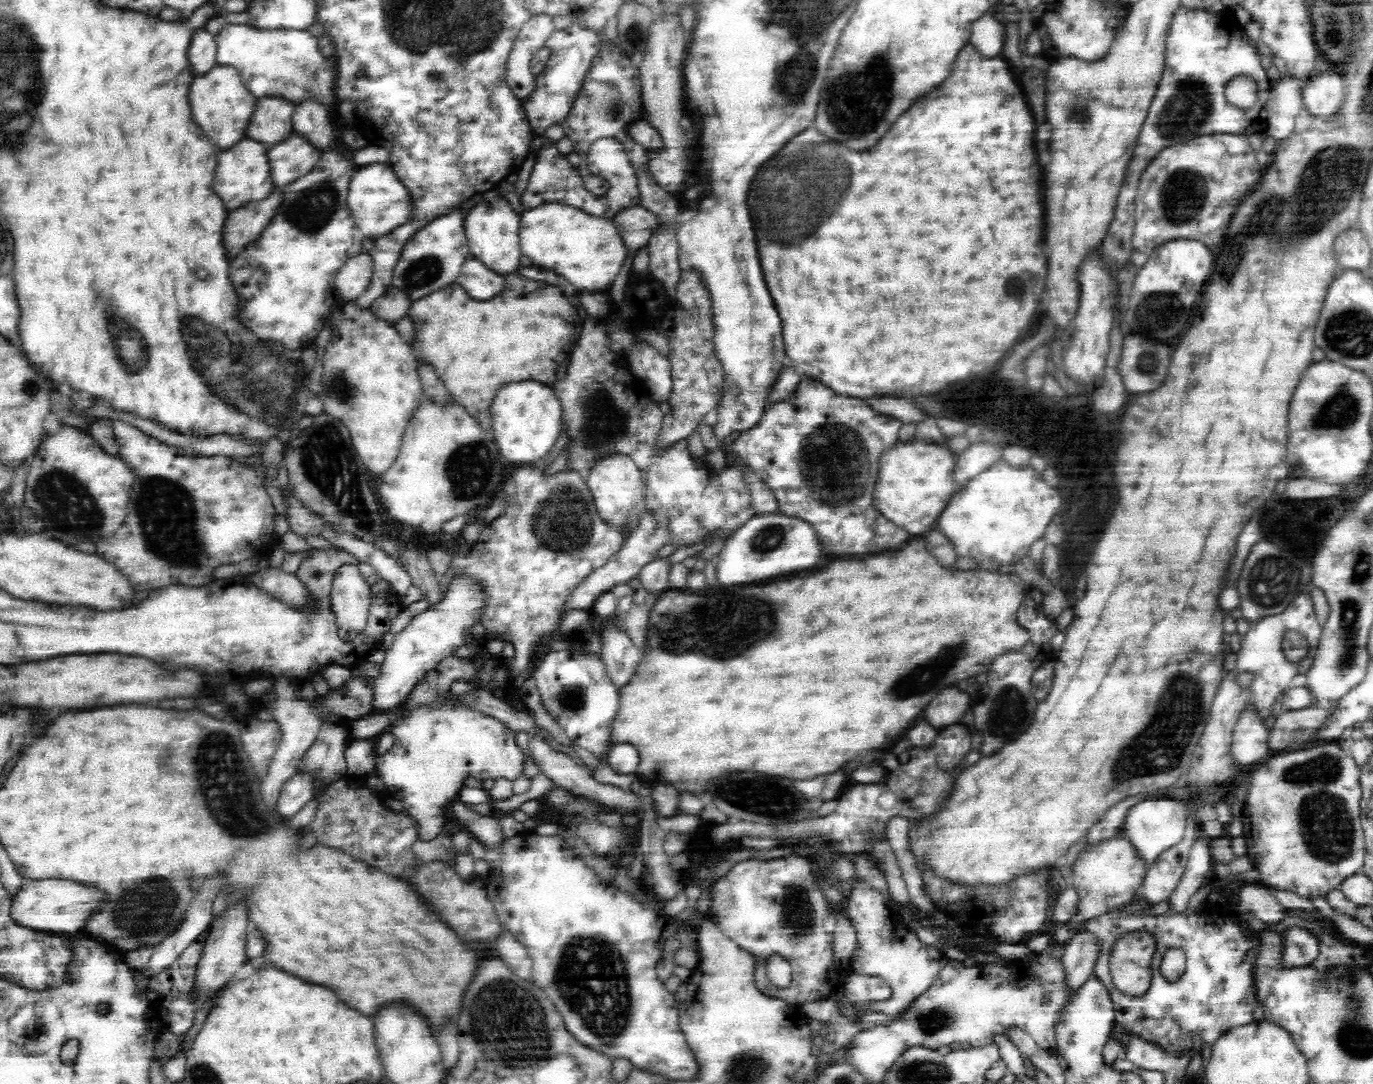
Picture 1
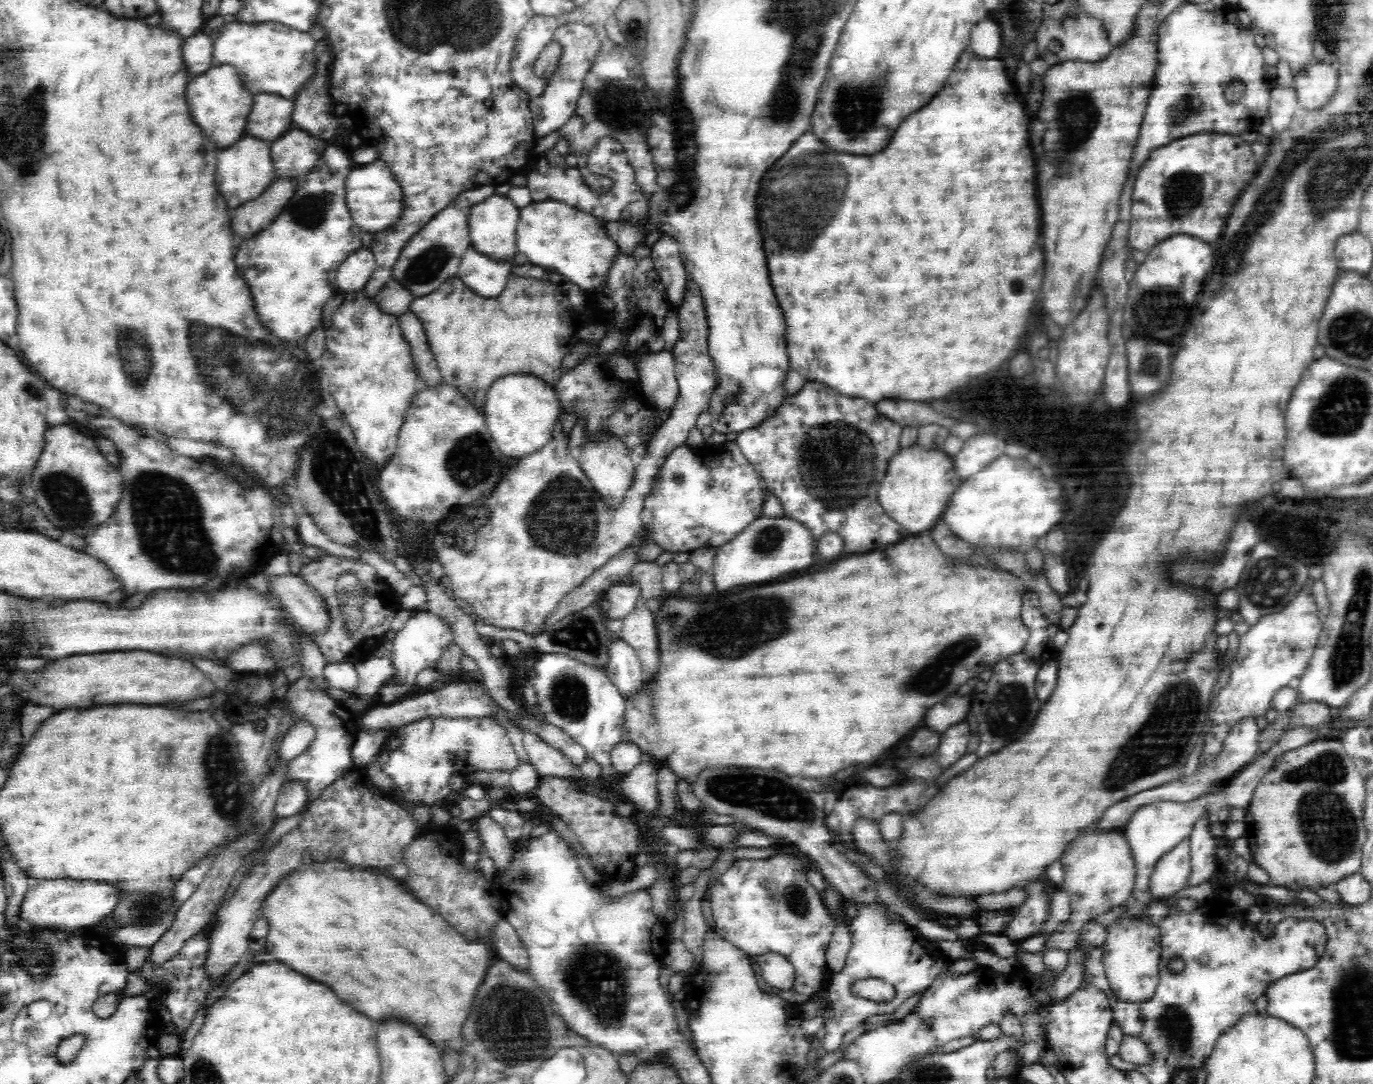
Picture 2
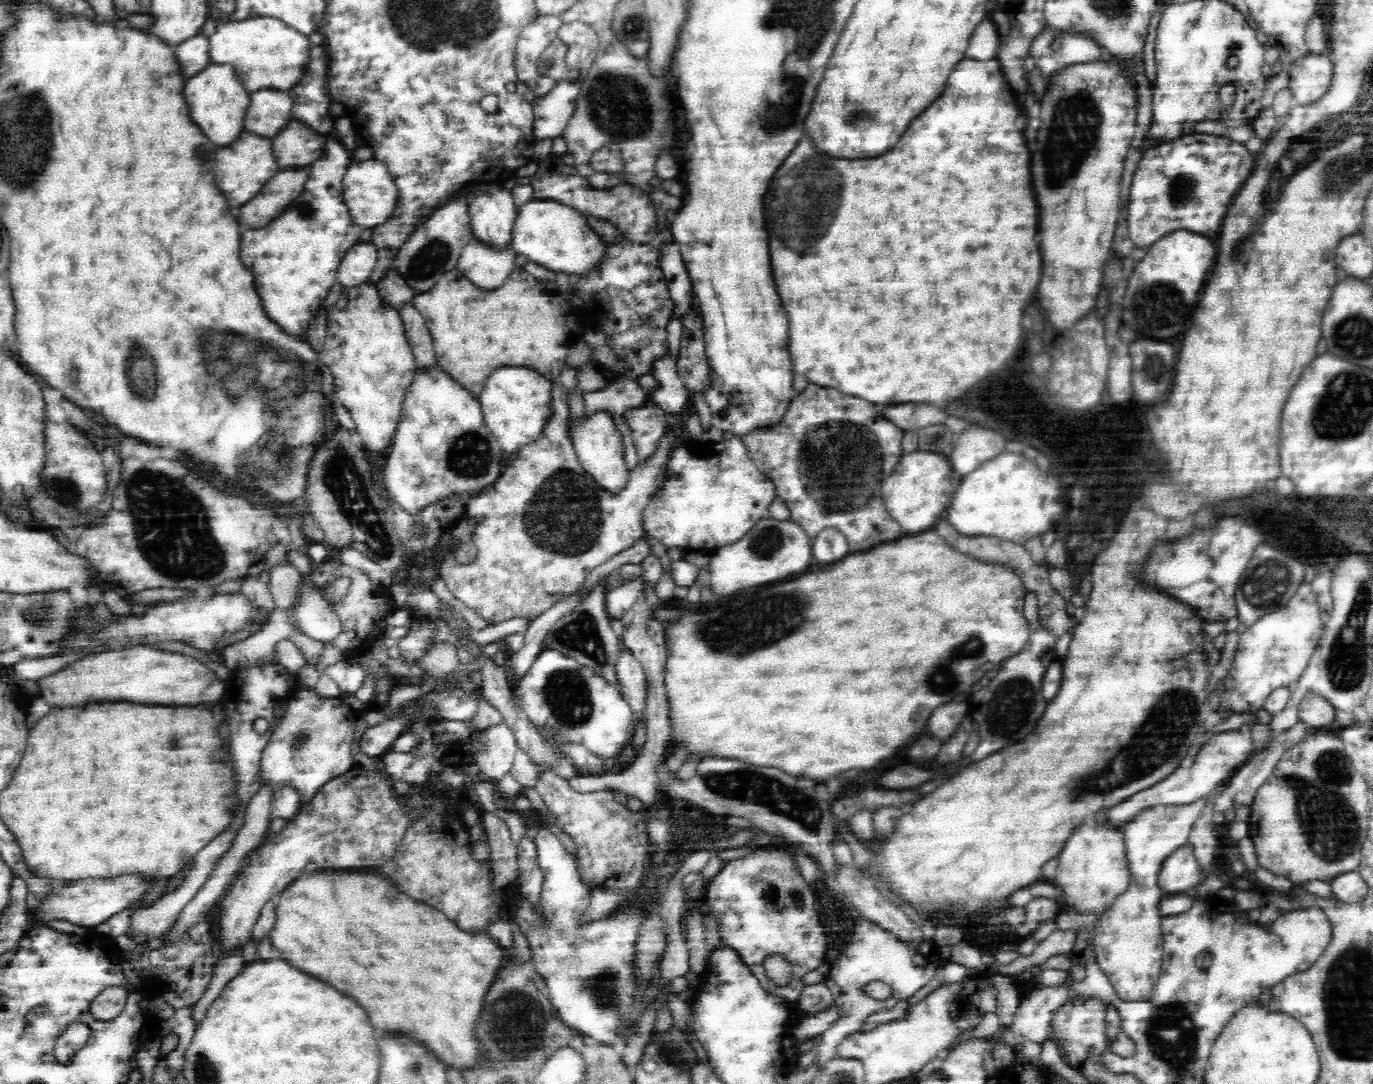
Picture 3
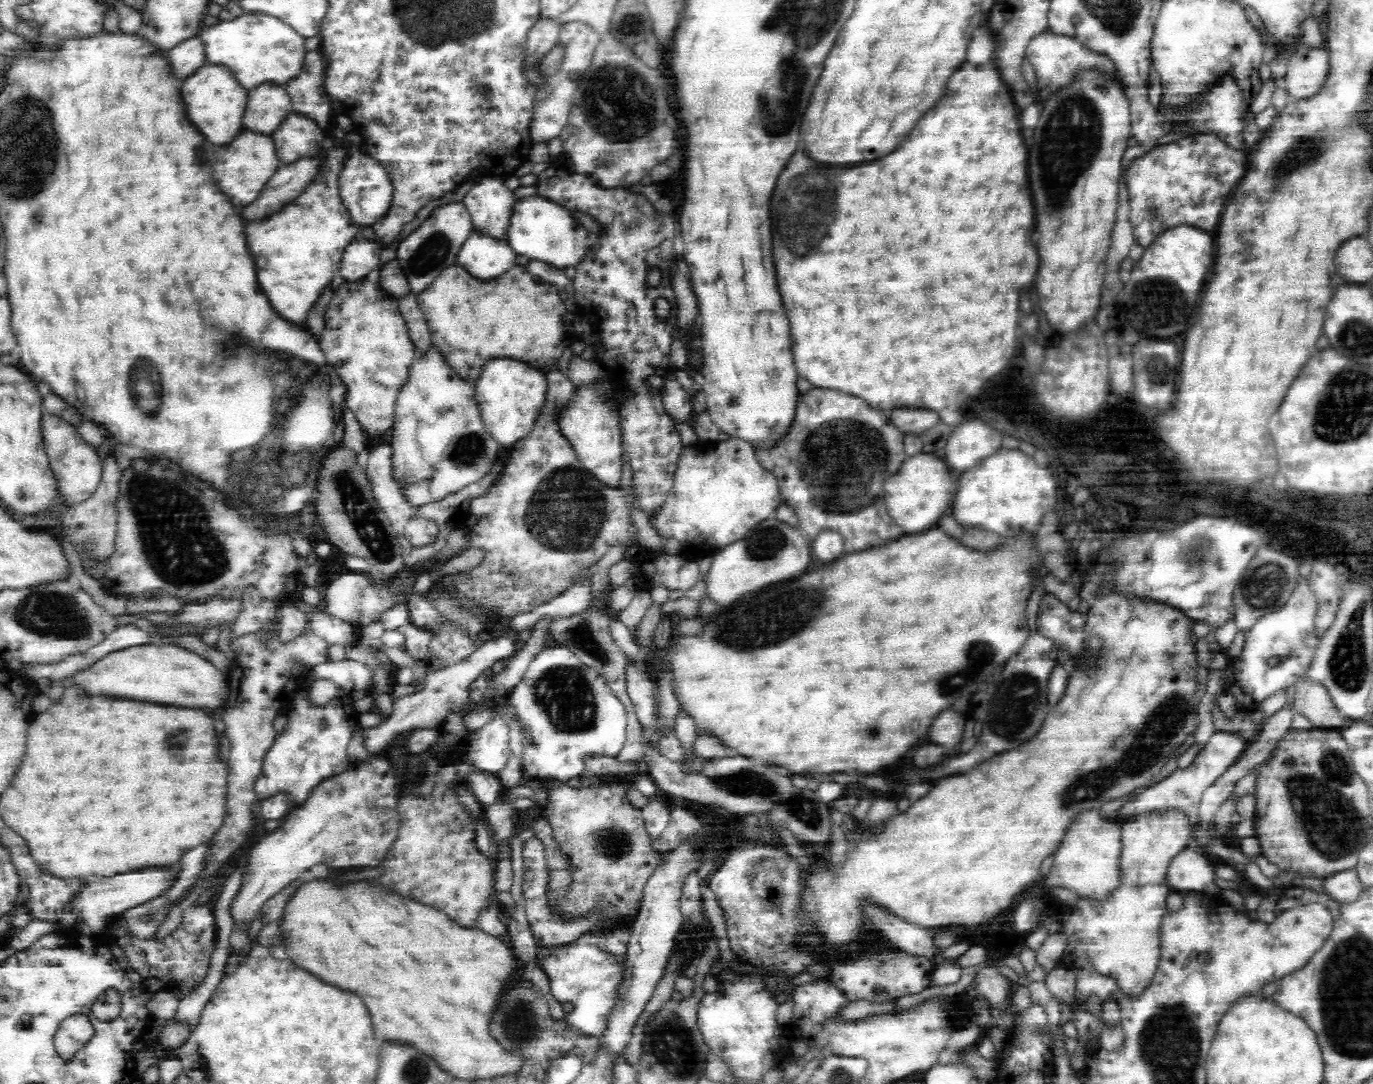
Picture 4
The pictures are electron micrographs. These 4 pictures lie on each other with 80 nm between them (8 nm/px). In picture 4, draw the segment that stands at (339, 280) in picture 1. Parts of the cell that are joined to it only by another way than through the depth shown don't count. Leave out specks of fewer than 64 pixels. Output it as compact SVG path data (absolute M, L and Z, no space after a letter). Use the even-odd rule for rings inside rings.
M357 236L344 250L340 274L348 283L364 280L372 270L380 269L384 259L378 243Z

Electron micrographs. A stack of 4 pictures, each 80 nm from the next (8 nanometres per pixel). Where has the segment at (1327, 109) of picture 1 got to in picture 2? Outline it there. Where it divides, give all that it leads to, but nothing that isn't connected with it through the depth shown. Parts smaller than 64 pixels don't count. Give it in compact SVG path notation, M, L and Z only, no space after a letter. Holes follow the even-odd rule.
M1315 61L1303 69L1304 72L1294 76L1292 83L1300 107L1322 108L1322 104L1330 100L1330 94L1338 86L1338 72L1332 68L1332 61L1330 64Z

